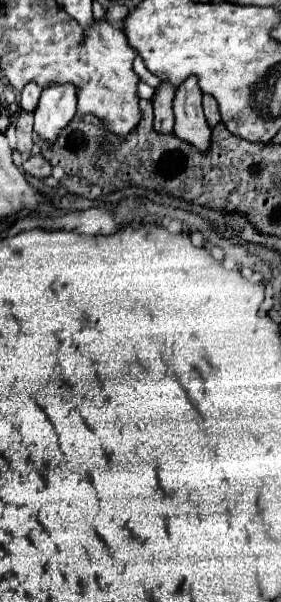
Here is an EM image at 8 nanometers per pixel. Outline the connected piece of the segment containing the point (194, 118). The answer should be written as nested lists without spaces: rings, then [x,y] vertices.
[[[189,77],[177,87],[173,113],[175,113],[173,133],[179,139],[185,139],[187,143],[193,143],[199,151],[207,151],[211,129],[201,109],[201,89],[197,77]]]

